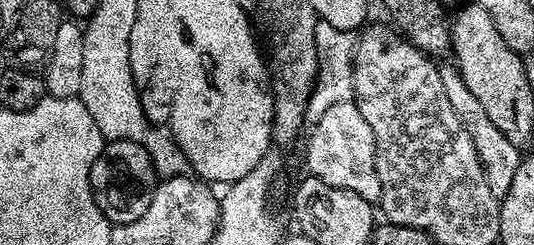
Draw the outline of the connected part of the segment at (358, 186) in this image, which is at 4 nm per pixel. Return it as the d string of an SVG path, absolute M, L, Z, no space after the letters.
M356 102L331 104L331 108L327 108L327 112L323 112L323 116L312 123L308 134L305 166L312 177L323 180L323 184L331 184L331 188L347 188L347 192L355 192L355 196L363 196L363 200L380 203L381 185L379 172L375 168L375 136L371 136L371 128L367 120L363 120L363 112L359 112Z

